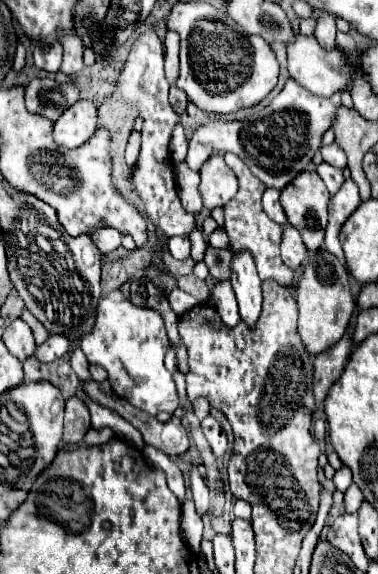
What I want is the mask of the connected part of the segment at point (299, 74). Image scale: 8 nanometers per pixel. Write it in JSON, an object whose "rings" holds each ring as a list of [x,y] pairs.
{"rings":[[[296,33],[286,49],[290,77],[310,93],[330,97],[334,91],[350,87],[344,77],[344,59],[338,53],[324,51],[314,37]]]}

